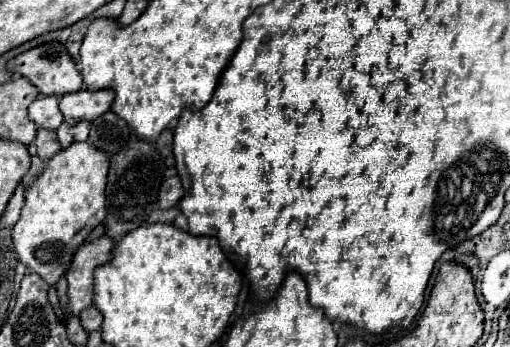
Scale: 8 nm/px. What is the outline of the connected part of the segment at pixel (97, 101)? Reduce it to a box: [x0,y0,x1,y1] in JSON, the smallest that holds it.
[59,90,115,126]

